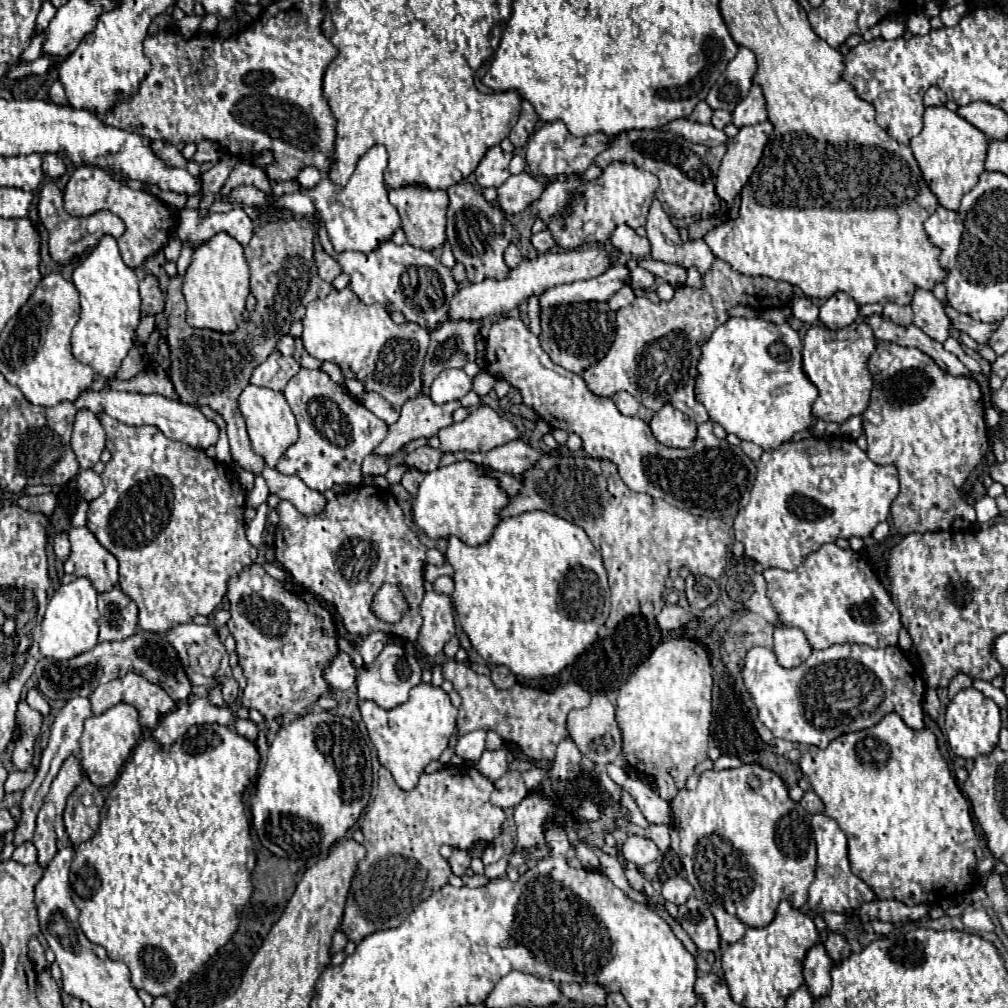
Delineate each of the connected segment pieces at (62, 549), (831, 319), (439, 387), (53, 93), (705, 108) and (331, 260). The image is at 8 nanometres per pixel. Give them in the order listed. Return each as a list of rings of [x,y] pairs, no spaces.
[[[59,533],[59,535],[55,535],[55,539],[53,539],[53,547],[55,547],[55,555],[57,555],[61,561],[65,561],[67,555],[69,555],[69,551],[71,551],[71,543],[69,543],[67,533]]]
[[[835,293],[819,309],[819,321],[831,331],[851,325],[859,317],[859,305],[847,293]]]
[[[445,369],[433,381],[429,395],[433,403],[441,405],[447,401],[457,401],[471,391],[471,377],[465,375],[463,369]]]
[[[55,81],[51,87],[49,87],[49,99],[57,105],[67,105],[67,99],[65,99],[65,89],[61,85],[61,81]]]
[[[699,101],[699,105],[693,109],[689,121],[697,121],[697,123],[709,123],[711,121],[711,107],[705,101]]]
[[[321,249],[315,253],[315,263],[317,263],[317,269],[319,269],[319,277],[323,281],[327,281],[327,283],[333,283],[333,279],[339,277],[341,271],[343,271],[341,265],[339,265],[339,261],[335,257],[327,255]]]

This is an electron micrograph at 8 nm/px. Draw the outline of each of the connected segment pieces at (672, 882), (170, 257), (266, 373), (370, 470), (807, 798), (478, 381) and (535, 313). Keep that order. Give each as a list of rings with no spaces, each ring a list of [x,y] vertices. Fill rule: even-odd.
[[[671,877],[663,883],[663,899],[671,901],[675,905],[683,905],[683,901],[687,901],[693,893],[693,887],[689,885],[689,881],[685,881],[683,877]]]
[[[176,233],[171,235],[169,243],[164,247],[164,255],[166,260],[176,262],[182,248],[181,240],[178,238]]]
[[[271,353],[267,357],[267,361],[263,361],[261,365],[257,365],[253,369],[253,375],[249,379],[251,385],[259,385],[259,387],[269,387],[273,391],[283,391],[287,381],[299,373],[299,363],[293,357],[283,357],[281,353]]]
[[[375,453],[367,455],[363,461],[363,473],[365,475],[385,475],[389,469],[389,461],[387,457],[379,457]]]
[[[813,789],[805,791],[801,805],[803,805],[803,809],[807,809],[807,813],[821,813],[823,811],[823,801],[817,797],[817,793]]]
[[[487,371],[473,377],[473,391],[477,395],[487,395],[493,389],[493,385],[495,385],[495,377],[491,377]]]
[[[531,297],[531,301],[527,301],[527,303],[529,303],[529,329],[535,335],[539,335],[541,333],[541,329],[539,329],[539,311],[541,311],[539,297]]]

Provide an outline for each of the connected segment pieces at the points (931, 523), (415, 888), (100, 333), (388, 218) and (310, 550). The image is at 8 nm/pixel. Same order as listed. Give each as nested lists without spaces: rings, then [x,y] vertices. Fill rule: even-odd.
[[[887,341],[877,343],[877,349],[871,357],[871,367],[877,377],[881,377],[881,381],[875,381],[869,407],[861,415],[863,433],[867,435],[867,455],[871,457],[871,461],[875,461],[877,465],[895,465],[895,469],[899,471],[901,489],[891,503],[891,519],[895,529],[899,531],[899,535],[951,529],[951,523],[957,517],[975,523],[975,509],[959,497],[959,487],[989,449],[979,385],[971,377],[953,377],[945,373],[929,355],[919,349],[907,349]],[[883,351],[889,351],[893,361],[885,371],[877,371],[875,363]]]
[[[449,765],[431,775],[423,773],[413,791],[399,789],[391,773],[385,767],[381,767],[377,797],[367,805],[359,821],[359,827],[365,835],[363,845],[367,849],[367,857],[359,863],[355,871],[339,931],[343,931],[349,941],[359,943],[363,941],[363,937],[379,929],[399,927],[421,901],[431,897],[431,893],[439,891],[451,875],[451,867],[445,865],[447,861],[439,853],[439,847],[443,843],[459,849],[471,849],[475,841],[491,843],[501,833],[505,813],[503,809],[491,805],[489,801],[491,791],[493,791],[493,783],[487,777],[483,777],[475,767],[467,767],[467,765],[459,765],[459,767]]]
[[[107,235],[77,263],[73,285],[81,295],[81,319],[77,321],[71,337],[73,357],[83,365],[89,365],[105,381],[115,379],[121,361],[135,345],[135,331],[141,321],[137,275],[123,263],[117,241]]]
[[[375,145],[357,161],[357,167],[345,187],[335,187],[329,179],[323,179],[315,189],[305,191],[313,199],[315,207],[321,211],[335,253],[343,251],[371,253],[381,243],[389,241],[393,233],[401,227],[399,213],[389,203],[387,189],[383,185],[385,169],[387,169],[387,151],[383,145]]]
[[[359,485],[355,489],[339,493],[335,499],[331,499],[331,503],[325,505],[325,511],[321,515],[313,515],[313,517],[299,513],[289,501],[281,501],[275,511],[279,513],[279,525],[275,529],[275,559],[297,583],[313,591],[313,595],[325,599],[335,609],[347,633],[357,637],[367,637],[371,631],[383,631],[391,637],[401,637],[407,641],[417,639],[421,629],[419,605],[425,595],[423,589],[425,545],[417,539],[417,535],[407,525],[405,515],[389,489],[377,487],[375,491],[373,485]],[[383,583],[397,585],[405,595],[405,599],[409,601],[407,613],[397,623],[379,621],[379,617],[371,613],[375,593]]]

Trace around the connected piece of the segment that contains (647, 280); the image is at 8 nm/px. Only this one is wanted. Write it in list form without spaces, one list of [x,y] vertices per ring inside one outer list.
[[[635,267],[631,271],[631,281],[633,281],[633,289],[637,289],[637,287],[639,289],[649,289],[655,283],[655,277],[653,277],[653,273],[649,273],[641,267]]]

